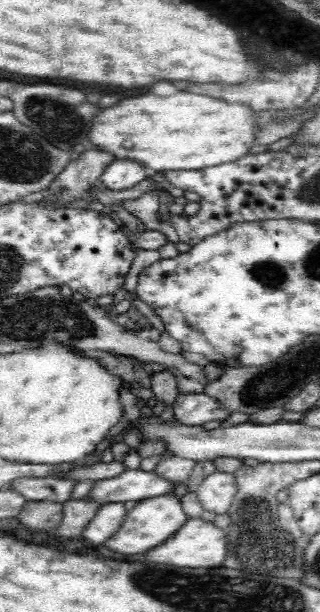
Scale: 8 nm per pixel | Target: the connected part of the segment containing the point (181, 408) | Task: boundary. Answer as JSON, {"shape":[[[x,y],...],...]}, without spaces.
{"shape":[[[179,393],[172,404],[173,414],[181,425],[201,426],[211,420],[223,420],[233,413],[203,393]]]}

